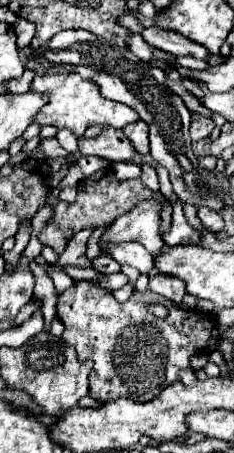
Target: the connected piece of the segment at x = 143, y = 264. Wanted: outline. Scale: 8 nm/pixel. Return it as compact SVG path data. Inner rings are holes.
M123 242L117 246L109 244L105 252L111 254L119 264L129 264L137 268L141 274L149 274L149 270L153 268L153 258L149 250L145 250L145 246L141 246L139 242Z

